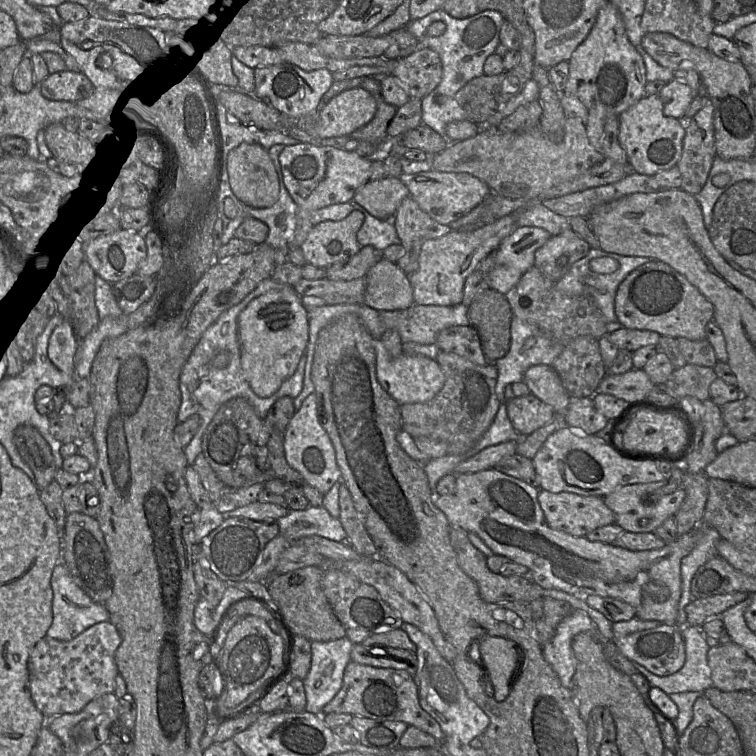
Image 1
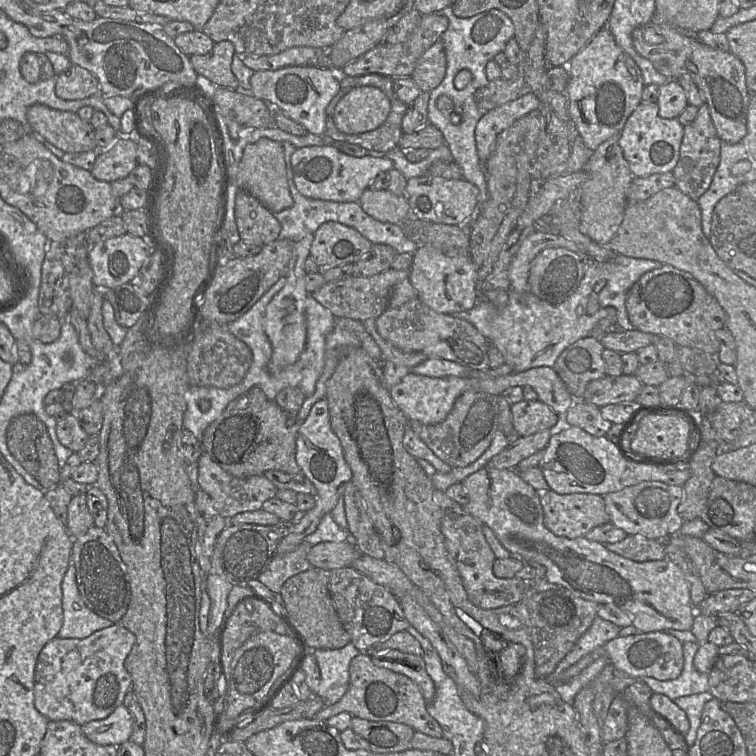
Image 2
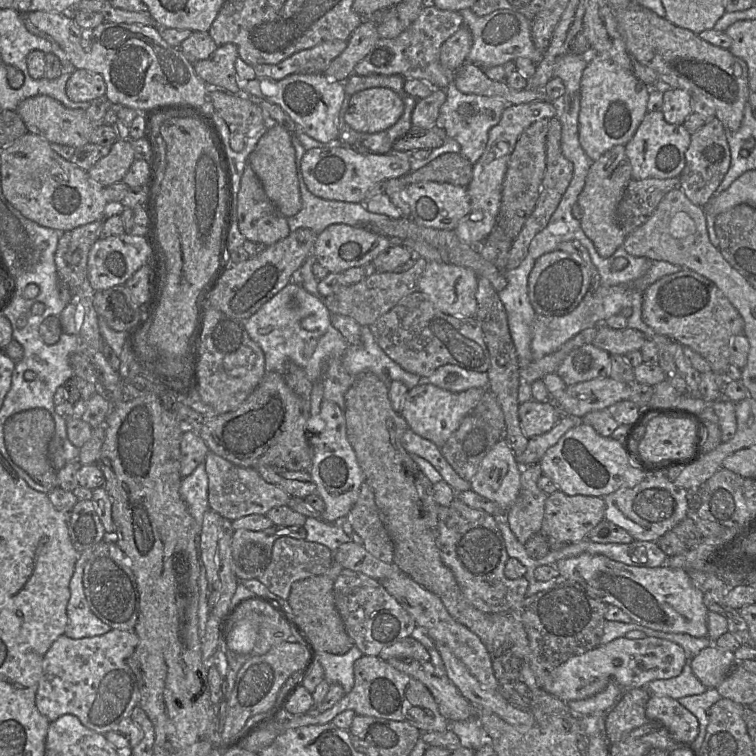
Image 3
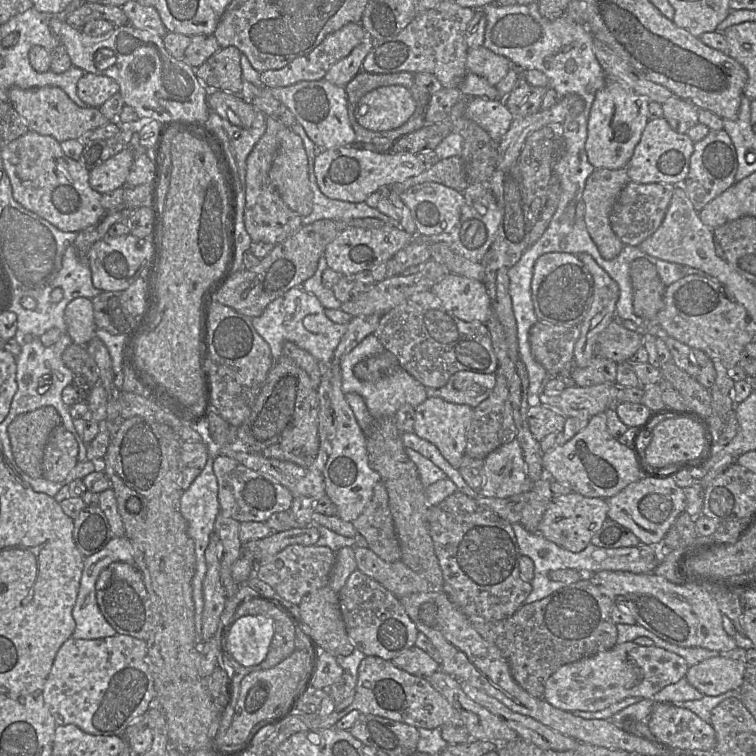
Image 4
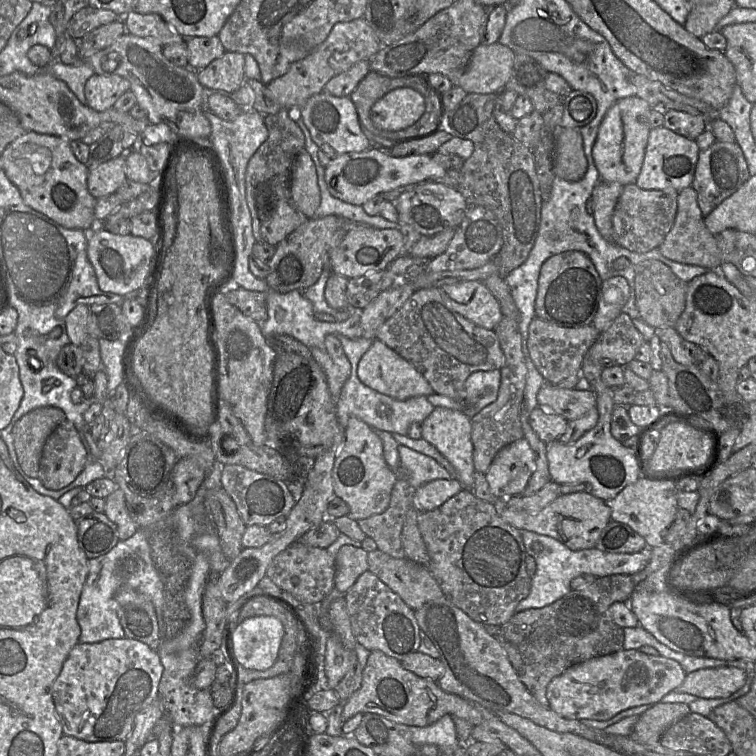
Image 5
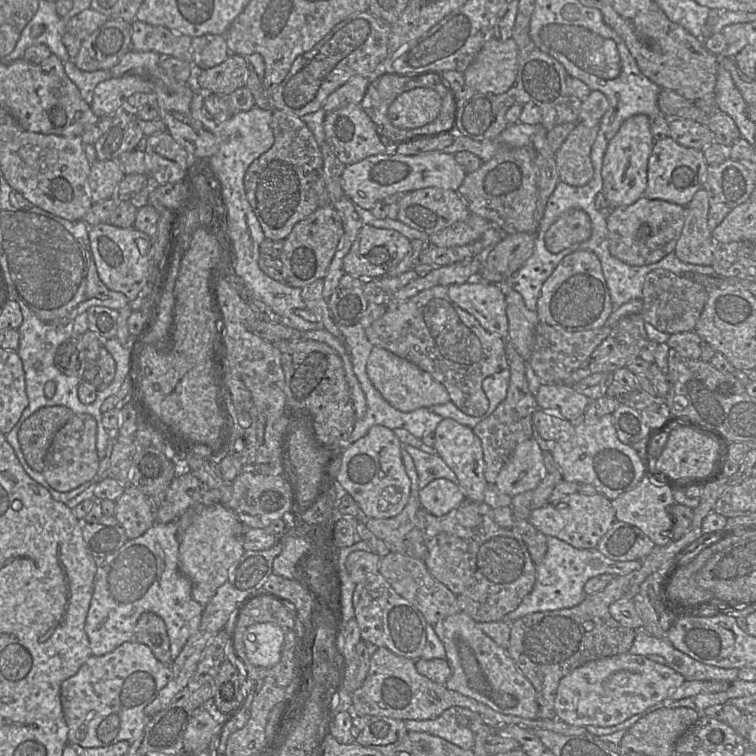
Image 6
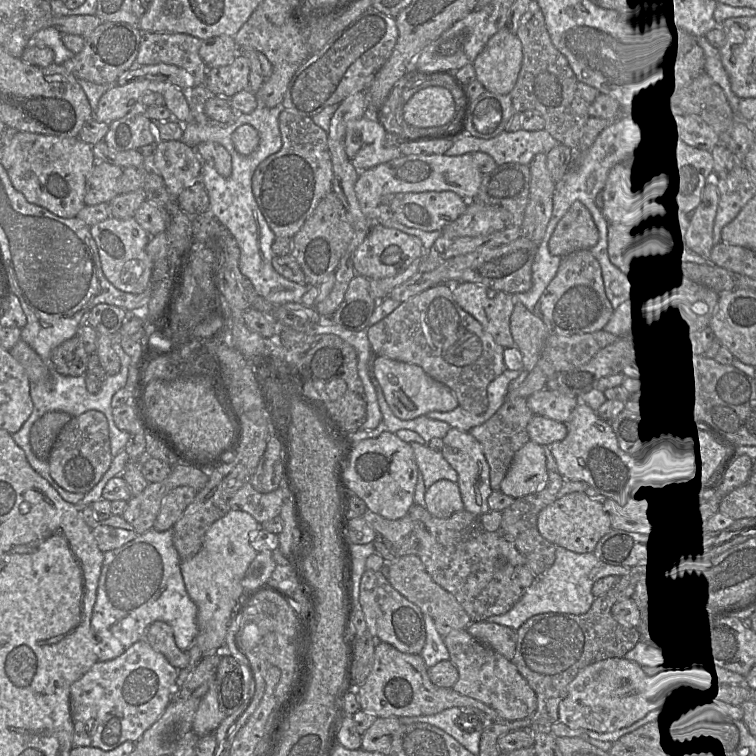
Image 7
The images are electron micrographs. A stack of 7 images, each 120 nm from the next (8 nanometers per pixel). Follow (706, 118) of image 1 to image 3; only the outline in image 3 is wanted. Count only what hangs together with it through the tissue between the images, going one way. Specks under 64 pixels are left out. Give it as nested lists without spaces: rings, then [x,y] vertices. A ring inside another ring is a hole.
[[[716,117],[706,119],[705,124],[691,134],[690,144],[685,152],[685,166],[678,177],[679,188],[694,205],[703,208],[715,195],[730,162],[731,154],[723,124]]]

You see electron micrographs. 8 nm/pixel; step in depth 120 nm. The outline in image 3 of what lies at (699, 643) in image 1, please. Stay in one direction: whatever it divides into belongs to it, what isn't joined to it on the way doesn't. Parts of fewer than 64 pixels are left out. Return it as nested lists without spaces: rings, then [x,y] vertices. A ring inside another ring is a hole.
[[[686,658],[682,672],[673,678],[653,680],[646,685],[650,696],[665,696],[678,700],[682,697],[704,693],[707,688],[691,669],[692,658]]]

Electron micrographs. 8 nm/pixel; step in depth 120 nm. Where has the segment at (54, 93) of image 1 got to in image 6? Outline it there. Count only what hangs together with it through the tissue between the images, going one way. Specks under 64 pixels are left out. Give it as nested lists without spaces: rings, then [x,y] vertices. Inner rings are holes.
[[[137,75],[111,77],[96,85],[90,107],[99,118],[113,116],[126,106],[128,97],[136,92],[152,94],[153,85]]]

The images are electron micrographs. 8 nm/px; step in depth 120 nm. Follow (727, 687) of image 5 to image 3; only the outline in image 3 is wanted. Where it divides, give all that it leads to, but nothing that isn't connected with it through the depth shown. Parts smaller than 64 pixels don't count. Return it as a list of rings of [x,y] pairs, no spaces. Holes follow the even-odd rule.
[[[711,645],[692,658],[691,669],[708,688],[717,688],[738,663],[733,652]]]

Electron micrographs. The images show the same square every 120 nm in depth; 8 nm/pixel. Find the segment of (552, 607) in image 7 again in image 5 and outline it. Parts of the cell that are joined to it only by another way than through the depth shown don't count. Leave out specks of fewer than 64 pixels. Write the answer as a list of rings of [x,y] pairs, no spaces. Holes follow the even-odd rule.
[[[525,530],[520,531],[527,554],[535,560],[536,572],[531,580],[530,592],[525,599],[518,603],[516,612],[552,604],[572,590],[571,580],[581,574],[592,574],[596,577],[616,574],[632,575],[642,571],[649,562],[648,547],[641,552],[631,554],[608,553],[596,547],[574,551],[552,537]]]

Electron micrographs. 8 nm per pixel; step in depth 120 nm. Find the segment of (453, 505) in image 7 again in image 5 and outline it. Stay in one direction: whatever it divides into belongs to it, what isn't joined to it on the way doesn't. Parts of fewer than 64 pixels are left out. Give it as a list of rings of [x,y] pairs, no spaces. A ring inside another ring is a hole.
[[[436,479],[427,482],[415,490],[414,509],[418,512],[434,510],[462,489],[463,486],[457,479]]]

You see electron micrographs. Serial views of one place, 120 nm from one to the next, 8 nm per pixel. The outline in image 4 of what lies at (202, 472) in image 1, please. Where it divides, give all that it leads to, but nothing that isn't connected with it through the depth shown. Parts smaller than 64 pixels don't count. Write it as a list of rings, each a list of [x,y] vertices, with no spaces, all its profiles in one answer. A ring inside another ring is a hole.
[[[218,454],[214,458],[213,471],[218,483],[220,513],[239,522],[259,521],[265,523],[272,514],[289,511],[293,495],[268,474],[249,469],[235,459]]]

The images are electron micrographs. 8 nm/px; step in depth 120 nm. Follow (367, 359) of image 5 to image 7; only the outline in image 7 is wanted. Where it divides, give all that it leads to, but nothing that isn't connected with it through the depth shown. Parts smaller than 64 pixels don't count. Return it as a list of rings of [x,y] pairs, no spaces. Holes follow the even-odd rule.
[[[376,356],[372,372],[391,411],[402,420],[411,420],[432,411],[451,411],[459,406],[454,392],[445,384],[429,376],[418,365]]]

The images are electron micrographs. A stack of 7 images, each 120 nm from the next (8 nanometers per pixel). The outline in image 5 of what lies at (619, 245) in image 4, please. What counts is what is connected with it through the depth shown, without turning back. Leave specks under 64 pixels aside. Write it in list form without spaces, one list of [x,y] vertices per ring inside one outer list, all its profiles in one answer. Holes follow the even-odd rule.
[[[600,180],[590,197],[593,202],[592,216],[595,225],[602,237],[609,243],[615,243],[612,216],[623,187],[618,182]]]

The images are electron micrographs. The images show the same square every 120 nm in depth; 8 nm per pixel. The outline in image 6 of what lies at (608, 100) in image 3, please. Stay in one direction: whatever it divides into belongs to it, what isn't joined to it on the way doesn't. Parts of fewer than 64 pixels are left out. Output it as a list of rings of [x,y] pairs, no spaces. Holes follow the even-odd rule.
[[[644,114],[628,118],[607,146],[602,165],[602,193],[610,203],[610,210],[633,204],[646,190],[648,160],[655,142],[651,123],[651,119]]]

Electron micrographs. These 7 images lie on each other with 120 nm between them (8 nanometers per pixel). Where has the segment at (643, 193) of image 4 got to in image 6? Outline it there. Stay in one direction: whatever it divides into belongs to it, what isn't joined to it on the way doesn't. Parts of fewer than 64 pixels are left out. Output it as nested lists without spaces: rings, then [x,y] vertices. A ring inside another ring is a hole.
[[[644,196],[628,206],[619,206],[607,214],[609,250],[612,256],[630,266],[654,264],[674,252],[686,216],[685,207]]]

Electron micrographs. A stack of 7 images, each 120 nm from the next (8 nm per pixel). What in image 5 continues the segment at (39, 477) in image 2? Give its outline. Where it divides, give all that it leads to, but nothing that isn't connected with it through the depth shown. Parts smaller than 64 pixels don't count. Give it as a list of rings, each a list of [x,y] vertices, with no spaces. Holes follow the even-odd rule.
[[[44,406],[27,412],[15,423],[12,429],[14,447],[18,462],[26,475],[38,478],[46,440],[65,420],[66,415],[62,409]]]

